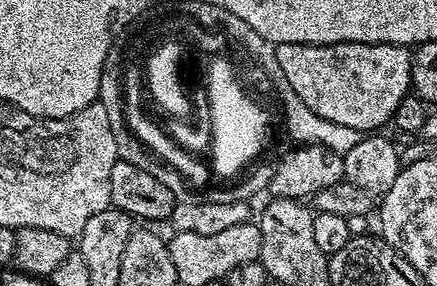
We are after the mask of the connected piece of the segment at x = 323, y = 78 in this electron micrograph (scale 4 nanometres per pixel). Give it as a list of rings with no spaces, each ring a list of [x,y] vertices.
[[[344,41],[334,45],[287,43],[286,45],[277,46],[277,58],[279,59],[279,67],[283,67],[283,72],[287,75],[288,82],[291,83],[291,91],[295,91],[295,95],[299,95],[299,99],[303,99],[303,103],[307,103],[307,107],[311,107],[311,111],[315,111],[315,115],[319,115],[323,119],[331,119],[331,123],[343,123],[343,127],[355,127],[362,131],[380,130],[377,129],[380,125],[388,126],[392,122],[395,115],[395,107],[399,107],[399,103],[403,103],[403,99],[410,96],[411,93],[413,53],[403,45],[368,45],[367,43],[355,43],[354,41]]]

